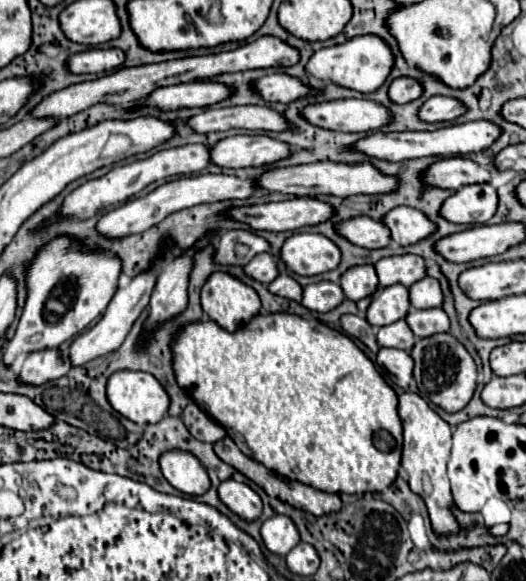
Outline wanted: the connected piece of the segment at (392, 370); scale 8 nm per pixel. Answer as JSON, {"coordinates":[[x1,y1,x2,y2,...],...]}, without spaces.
{"coordinates":[[380,349,376,363,390,373,390,379,396,385,400,385,402,389,408,389,408,385,412,381,412,369,414,369,414,361,410,359,408,351]]}

